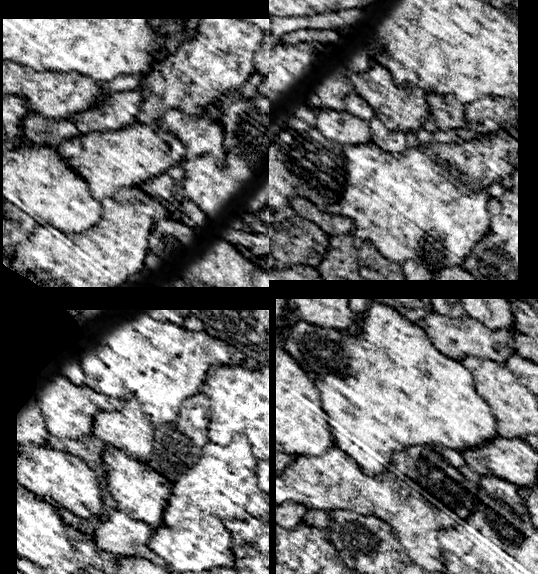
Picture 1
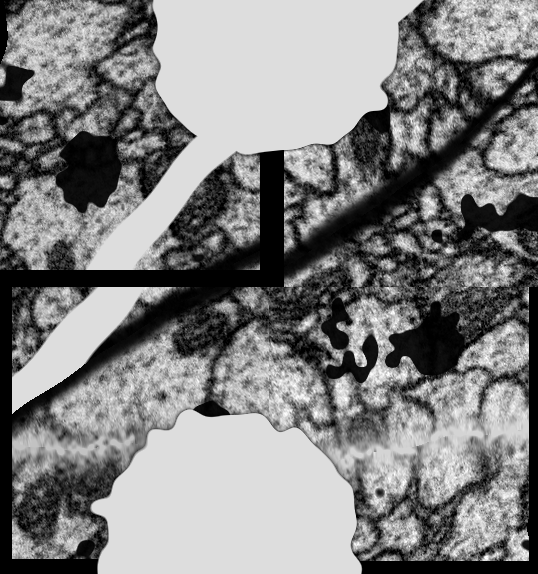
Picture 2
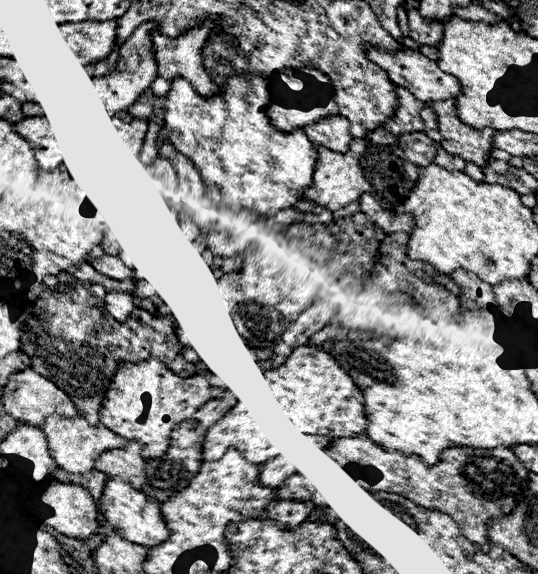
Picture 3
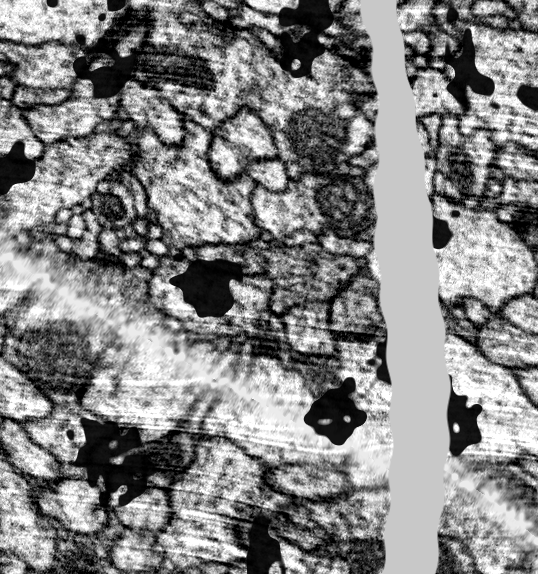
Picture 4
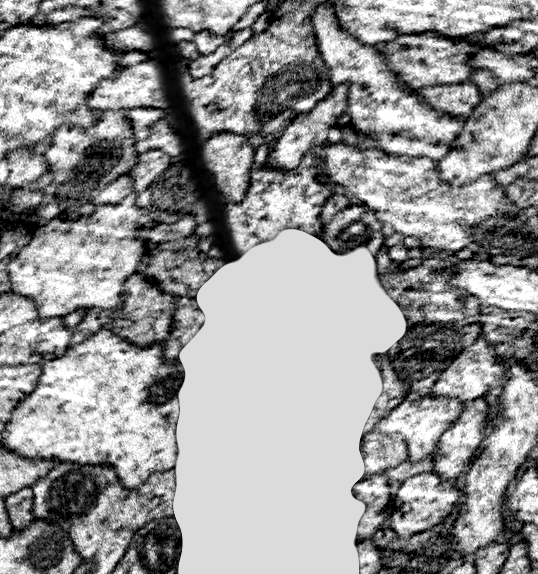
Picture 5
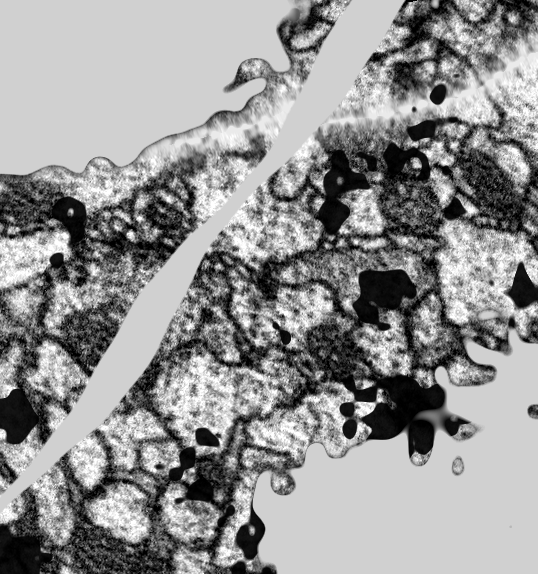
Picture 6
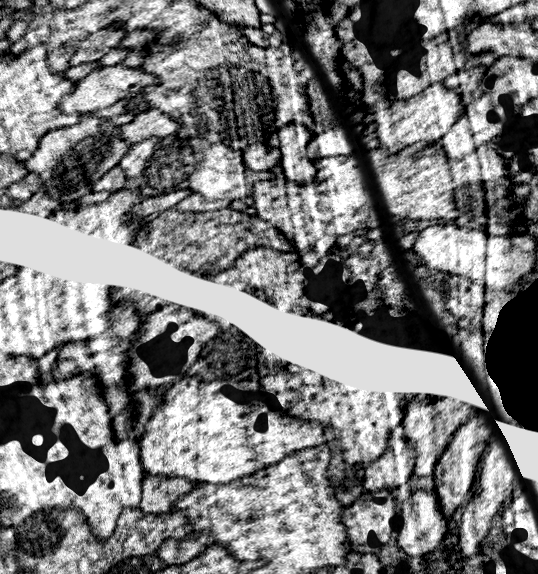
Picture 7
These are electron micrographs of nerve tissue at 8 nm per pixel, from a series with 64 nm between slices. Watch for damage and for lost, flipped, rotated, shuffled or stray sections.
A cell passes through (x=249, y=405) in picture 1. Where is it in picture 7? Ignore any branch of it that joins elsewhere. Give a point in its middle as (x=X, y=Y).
(x=218, y=431)

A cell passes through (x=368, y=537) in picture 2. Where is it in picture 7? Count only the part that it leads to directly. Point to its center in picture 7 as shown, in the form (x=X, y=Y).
(x=279, y=514)

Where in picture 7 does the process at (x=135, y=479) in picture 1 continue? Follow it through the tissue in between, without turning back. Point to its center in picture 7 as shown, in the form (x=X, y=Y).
(x=371, y=521)

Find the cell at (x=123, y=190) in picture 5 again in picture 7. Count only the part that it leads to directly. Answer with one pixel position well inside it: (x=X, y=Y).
(x=114, y=181)

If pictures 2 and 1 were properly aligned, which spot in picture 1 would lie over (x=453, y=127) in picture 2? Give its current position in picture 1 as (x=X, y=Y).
(x=153, y=135)

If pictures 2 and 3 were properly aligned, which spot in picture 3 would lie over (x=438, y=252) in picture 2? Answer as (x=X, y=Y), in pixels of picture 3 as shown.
(x=109, y=295)

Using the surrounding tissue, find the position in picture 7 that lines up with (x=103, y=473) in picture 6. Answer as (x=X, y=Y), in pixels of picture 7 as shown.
(x=444, y=480)

